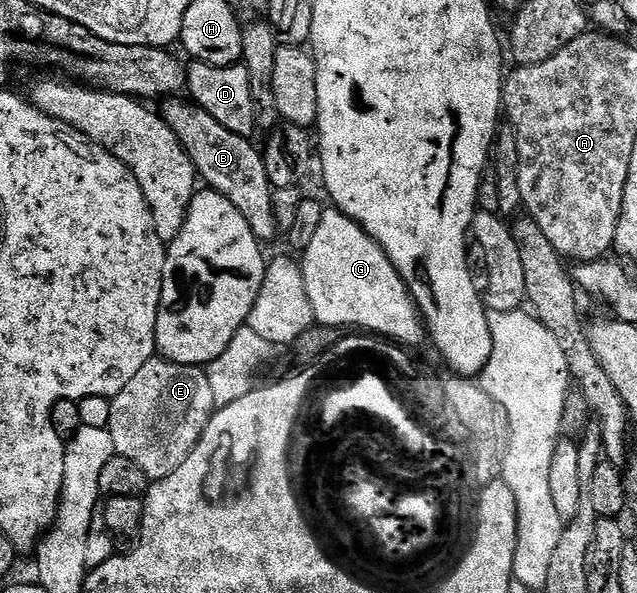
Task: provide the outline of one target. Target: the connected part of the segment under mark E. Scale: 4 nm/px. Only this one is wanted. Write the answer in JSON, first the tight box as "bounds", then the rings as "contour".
{"bounds":[107,356,217,482],"contour":[[[162,356],[151,357],[110,403],[107,430],[113,436],[115,452],[133,460],[151,482],[185,464],[185,456],[193,452],[217,409],[204,367],[182,366]]]}

